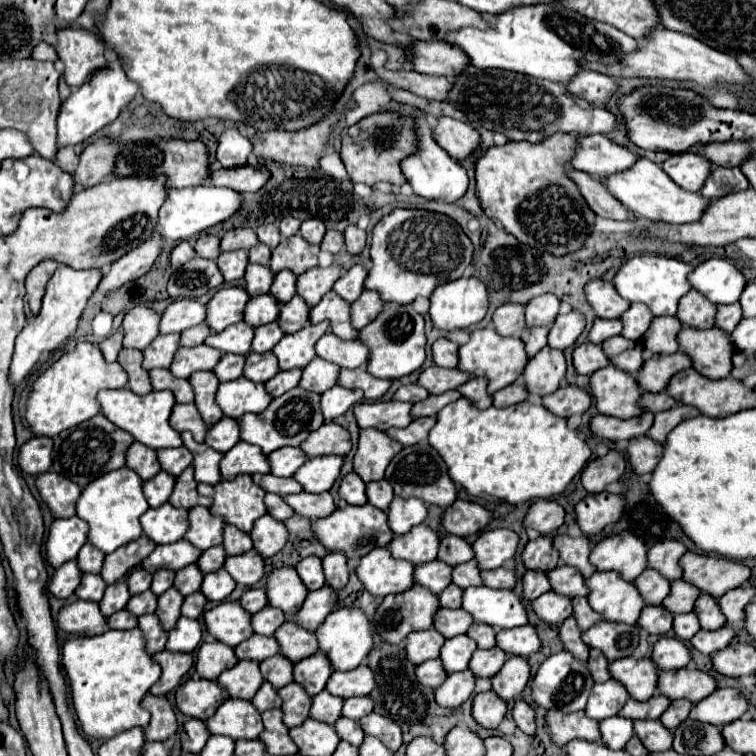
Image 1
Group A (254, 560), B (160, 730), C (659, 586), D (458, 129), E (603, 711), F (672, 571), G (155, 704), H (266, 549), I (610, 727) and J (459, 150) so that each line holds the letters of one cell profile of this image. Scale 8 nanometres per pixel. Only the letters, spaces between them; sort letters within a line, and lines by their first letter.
A
B G
C
D J
E
F
H
I

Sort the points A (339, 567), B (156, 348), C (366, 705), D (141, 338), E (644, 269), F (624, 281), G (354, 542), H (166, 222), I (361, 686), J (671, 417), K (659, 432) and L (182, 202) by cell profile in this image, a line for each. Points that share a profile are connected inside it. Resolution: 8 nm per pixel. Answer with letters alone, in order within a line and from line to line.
A
B
C
D
E F
G
H L
I
J K

